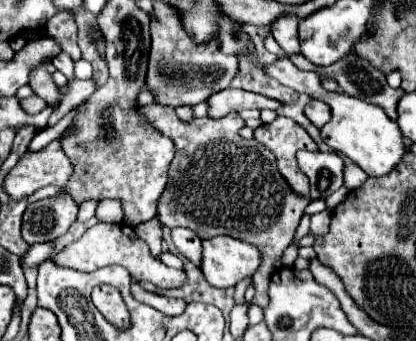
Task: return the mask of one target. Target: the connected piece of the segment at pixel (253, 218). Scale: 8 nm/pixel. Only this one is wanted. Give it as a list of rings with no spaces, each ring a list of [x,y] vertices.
[[[160,103],[140,107],[140,113],[176,145],[170,183],[160,197],[160,221],[170,229],[192,229],[200,239],[230,235],[258,247],[262,259],[253,275],[255,295],[246,304],[264,309],[268,305],[268,281],[274,273],[274,259],[292,243],[308,201],[296,199],[296,195],[288,191],[288,185],[276,171],[276,159],[266,147],[238,137],[238,131],[244,127],[238,113],[230,113],[224,119],[204,117],[182,121],[172,107]]]

